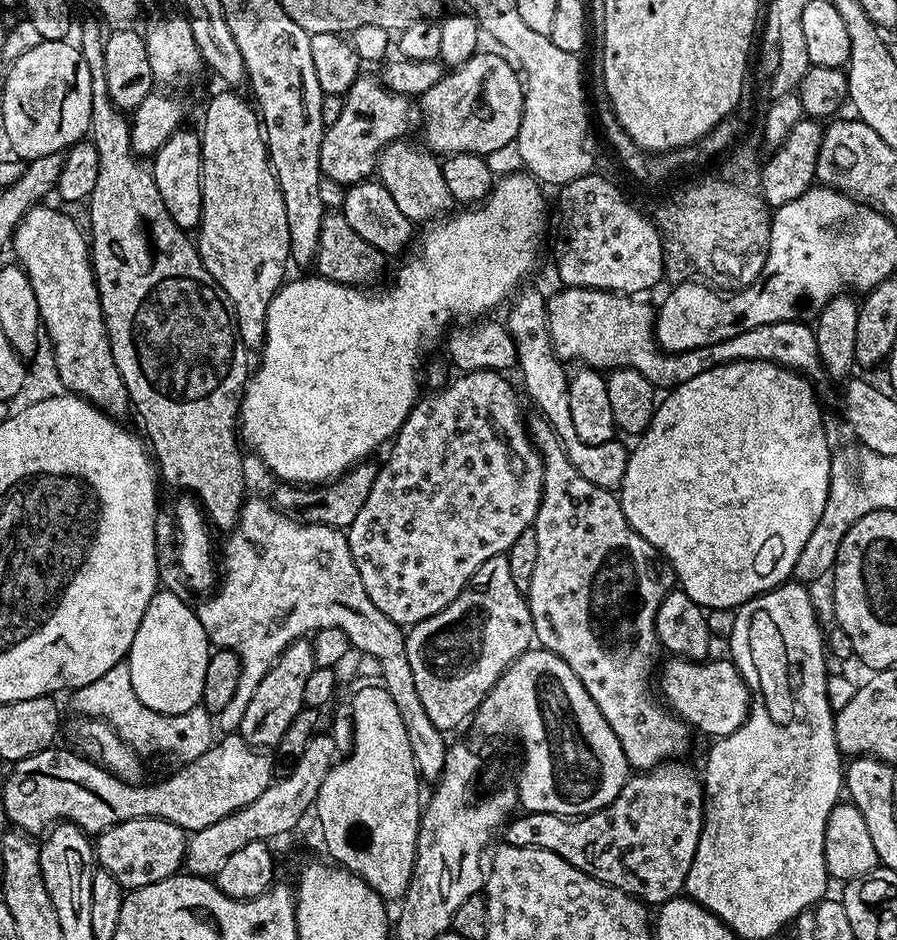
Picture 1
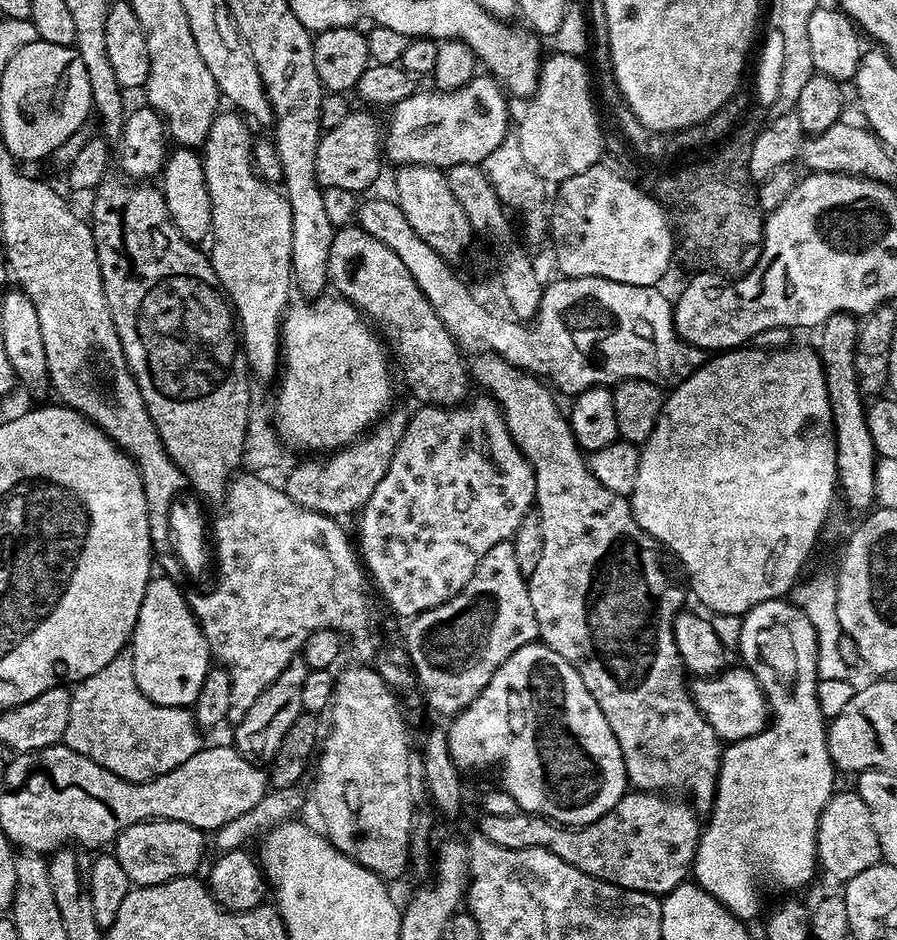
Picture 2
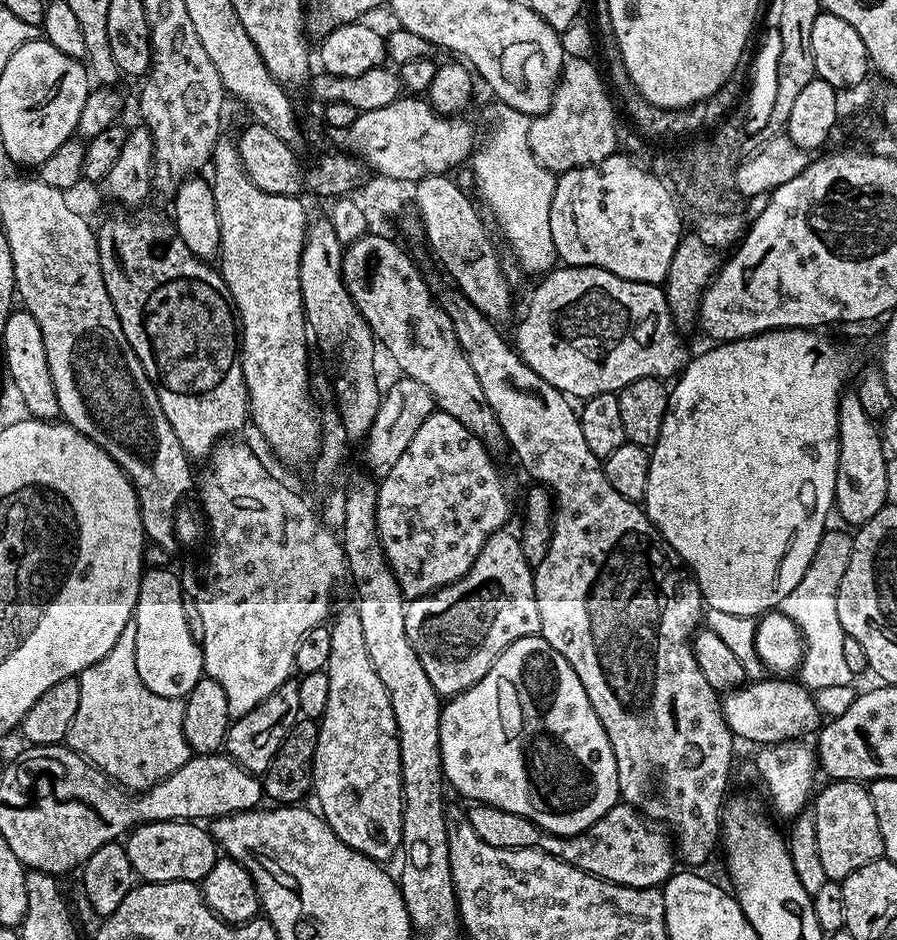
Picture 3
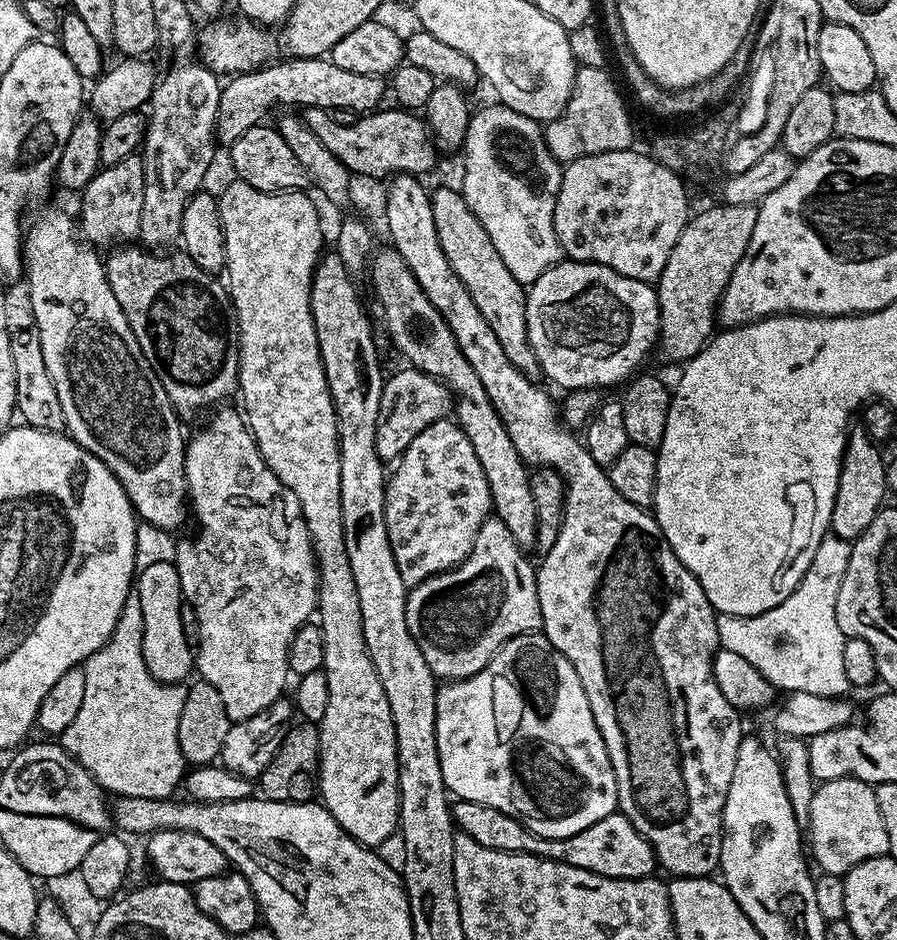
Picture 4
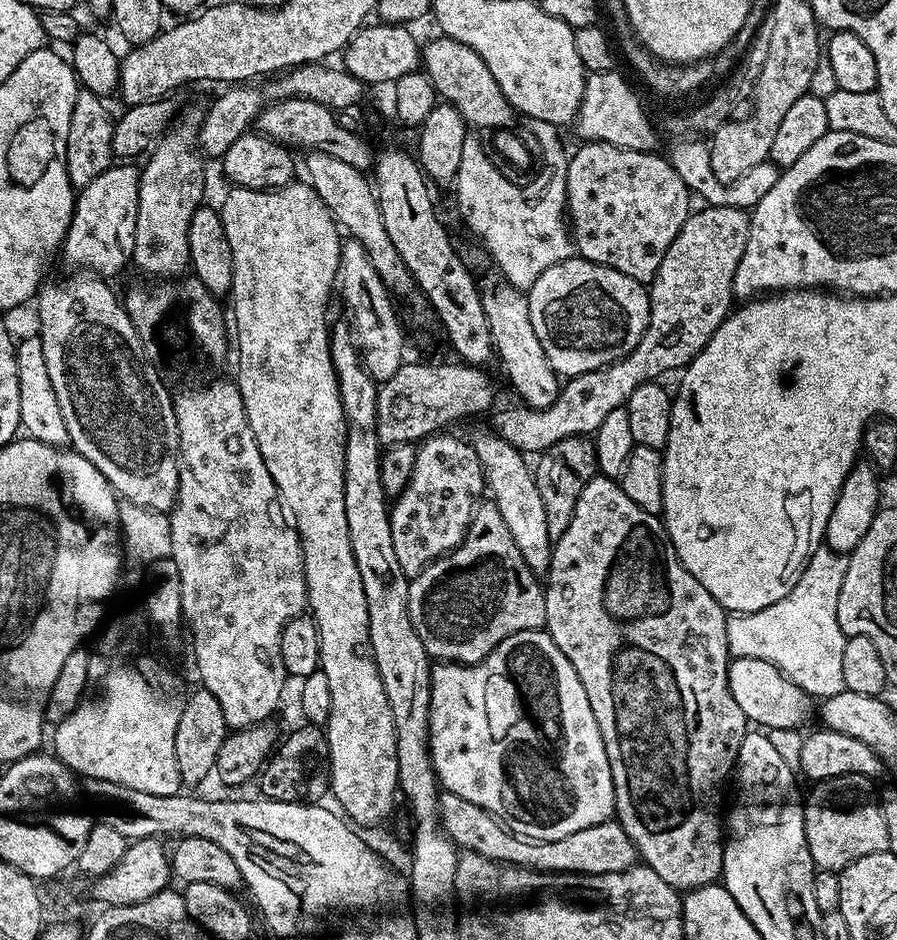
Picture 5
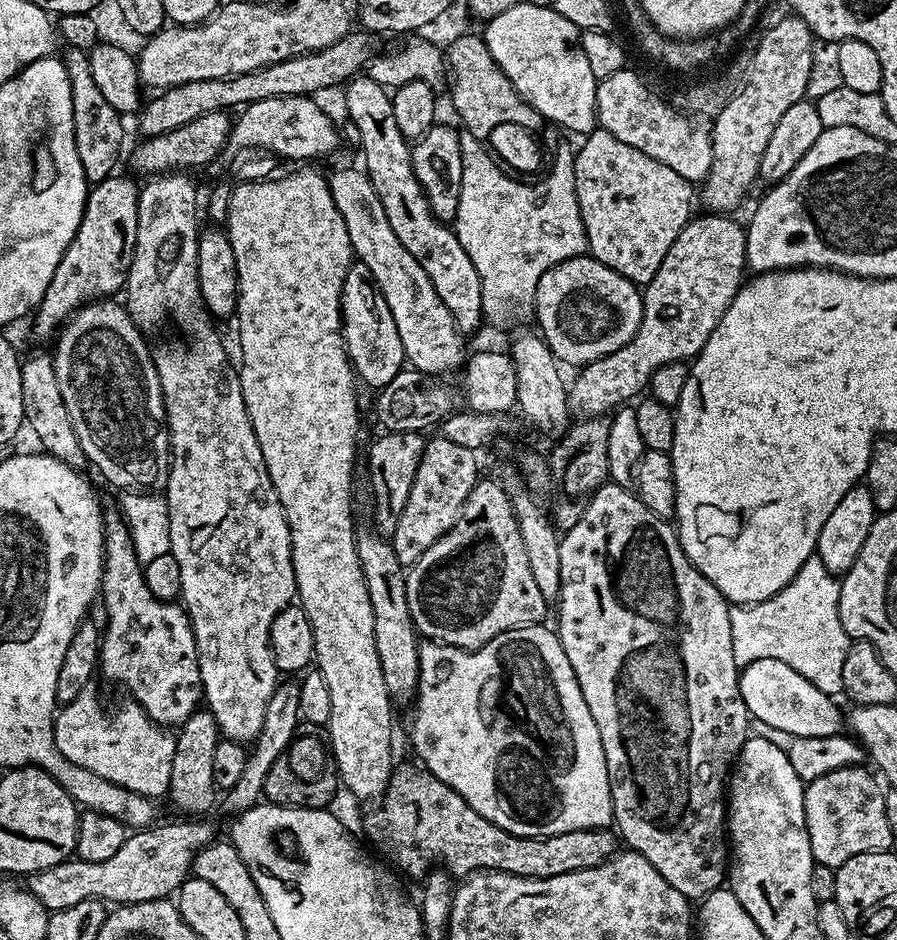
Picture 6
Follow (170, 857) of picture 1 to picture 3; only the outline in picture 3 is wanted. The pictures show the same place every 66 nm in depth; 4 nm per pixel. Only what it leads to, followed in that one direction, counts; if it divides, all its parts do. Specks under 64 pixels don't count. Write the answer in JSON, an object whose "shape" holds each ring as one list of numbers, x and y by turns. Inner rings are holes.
{"shape":[[155,820,152,824,137,824,127,833,126,847,133,873,149,884,199,881,214,870,218,859,218,845,211,831,186,820]]}

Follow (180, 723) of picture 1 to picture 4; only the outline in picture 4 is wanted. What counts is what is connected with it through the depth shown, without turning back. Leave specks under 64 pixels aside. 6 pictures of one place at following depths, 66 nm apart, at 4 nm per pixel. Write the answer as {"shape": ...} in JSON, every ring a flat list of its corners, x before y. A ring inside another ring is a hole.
{"shape":[[135,590,129,592,126,598,126,606,122,606,122,614,118,618,118,622,114,626,114,630,110,634,107,642,101,646,94,654,90,654,90,658,85,660,83,665,86,674,86,694,82,698,82,707,78,709,78,715,74,718,74,722,70,726,66,726,66,730,60,733,58,743,61,748,65,748,68,753,75,758,76,761,83,766,102,786,108,784,120,784,118,789,119,795,130,796,132,798,154,798,155,800,166,800,173,795,172,792,176,787,181,787,182,781,186,776,186,763,183,752,179,749,178,744,178,724,182,715,182,706,186,700,188,689,183,683,179,684,161,684,160,681,153,678,150,670,144,661,144,623,142,622,142,602,138,602,138,594]]}

